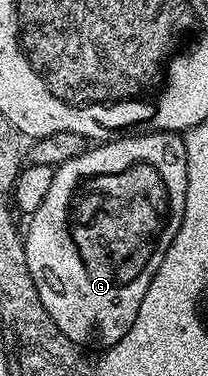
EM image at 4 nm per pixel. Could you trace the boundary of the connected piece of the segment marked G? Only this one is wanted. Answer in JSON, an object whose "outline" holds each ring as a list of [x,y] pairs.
{"outline":[[[177,132],[131,134],[128,138],[114,138],[112,142],[102,142],[88,148],[81,155],[68,159],[54,169],[47,200],[43,200],[43,204],[39,204],[37,211],[28,219],[29,231],[26,229],[23,237],[27,252],[27,268],[31,268],[31,280],[35,280],[35,288],[39,288],[39,300],[43,300],[43,308],[47,308],[51,320],[55,320],[59,332],[63,332],[67,340],[82,348],[108,348],[123,340],[123,336],[127,336],[131,324],[135,324],[139,304],[143,304],[143,296],[147,296],[147,288],[151,288],[151,280],[155,272],[159,272],[159,264],[163,264],[163,256],[167,256],[167,248],[171,248],[171,240],[175,240],[183,224],[186,200],[187,152],[184,137]]]}

